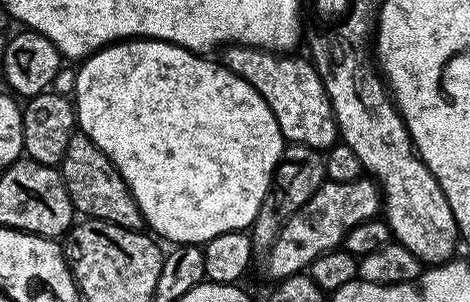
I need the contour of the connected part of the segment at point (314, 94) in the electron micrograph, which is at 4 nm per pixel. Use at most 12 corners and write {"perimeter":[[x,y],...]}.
{"perimeter":[[228,46],[222,63],[270,106],[285,141],[337,143],[311,59]]}

